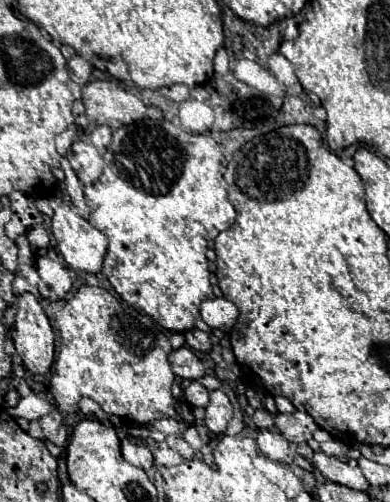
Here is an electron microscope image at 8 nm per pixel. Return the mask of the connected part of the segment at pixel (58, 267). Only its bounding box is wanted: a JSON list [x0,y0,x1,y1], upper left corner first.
[35,247,73,303]

